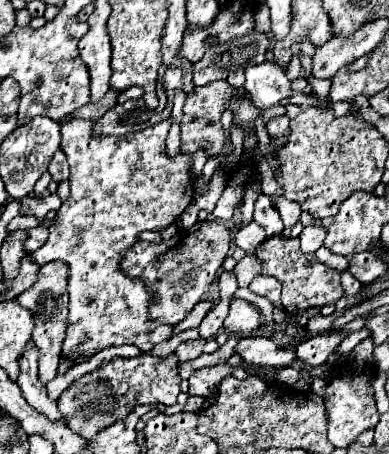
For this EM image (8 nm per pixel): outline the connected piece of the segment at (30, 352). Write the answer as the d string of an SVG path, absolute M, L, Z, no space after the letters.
M30 346L24 348L20 356L20 376L18 376L18 386L26 398L26 402L44 414L52 422L64 422L64 414L58 410L58 402L48 398L46 386L38 380L38 354L40 350Z

